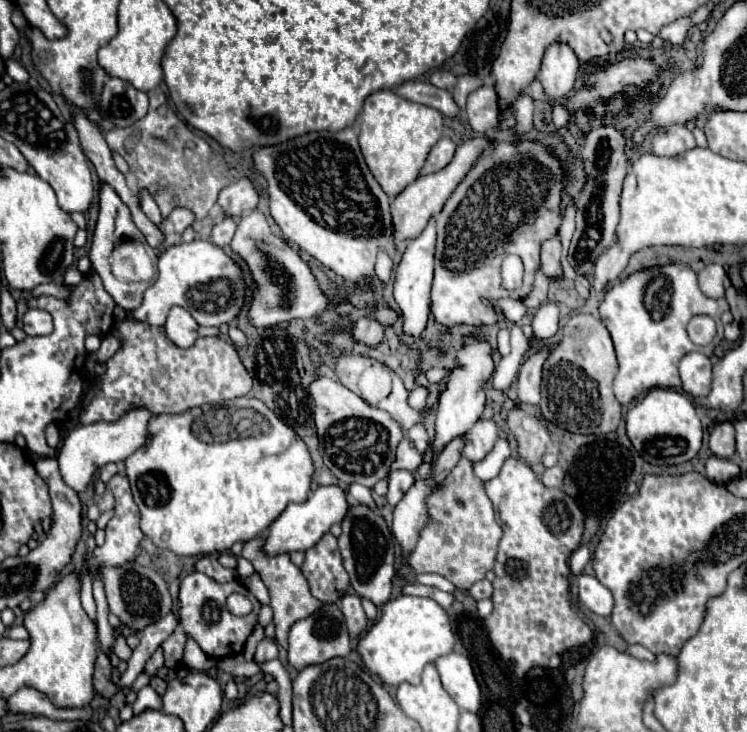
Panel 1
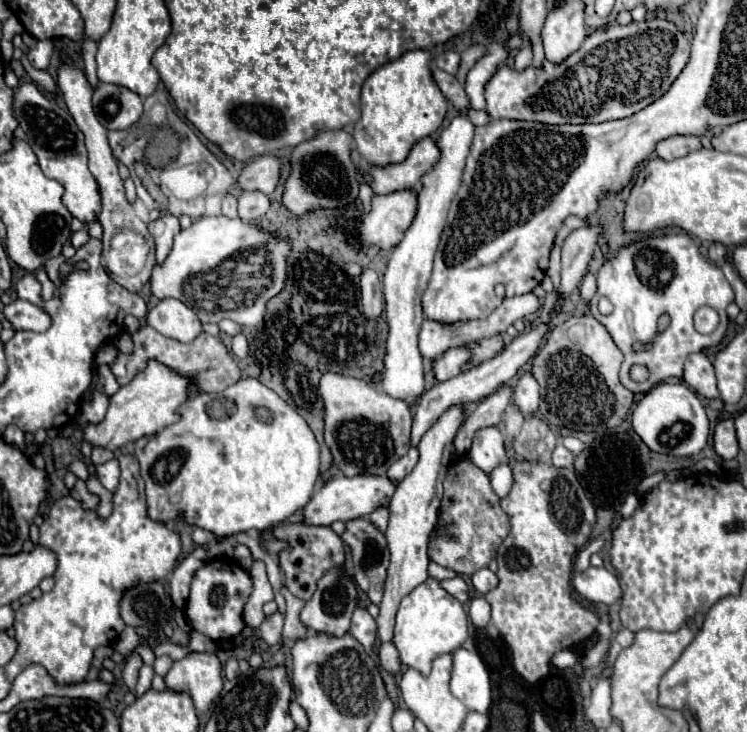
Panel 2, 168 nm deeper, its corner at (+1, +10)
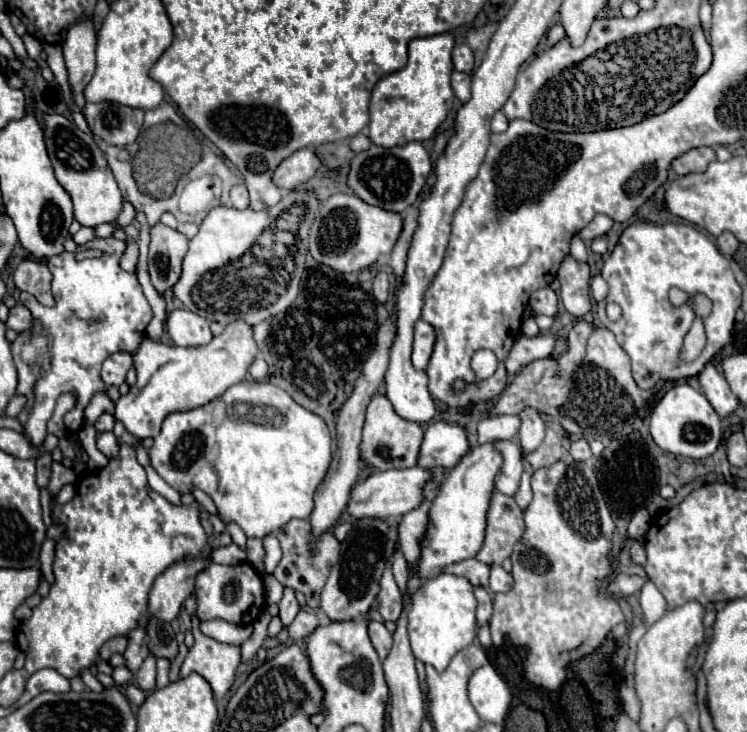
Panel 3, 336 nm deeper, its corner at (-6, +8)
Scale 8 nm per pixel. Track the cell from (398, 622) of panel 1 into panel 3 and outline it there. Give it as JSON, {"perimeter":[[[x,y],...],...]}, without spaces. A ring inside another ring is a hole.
{"perimeter":[[[440,573],[438,577],[424,581],[414,593],[408,611],[408,637],[414,657],[436,667],[436,671],[444,671],[456,651],[468,647],[476,639],[476,605],[474,585],[466,577]]]}

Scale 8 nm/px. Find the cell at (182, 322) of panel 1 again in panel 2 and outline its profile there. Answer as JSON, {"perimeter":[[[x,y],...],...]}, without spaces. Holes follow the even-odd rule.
{"perimeter":[[[163,299],[149,309],[145,323],[161,335],[177,341],[193,341],[201,333],[197,315],[177,299]]]}

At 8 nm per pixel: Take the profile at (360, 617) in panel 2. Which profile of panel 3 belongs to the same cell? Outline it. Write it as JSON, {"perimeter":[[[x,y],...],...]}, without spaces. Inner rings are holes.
{"perimeter":[[[370,621],[368,633],[370,633],[374,649],[378,651],[380,661],[384,661],[388,651],[390,651],[390,647],[392,647],[392,633],[384,627],[384,623],[378,623],[378,621]]]}

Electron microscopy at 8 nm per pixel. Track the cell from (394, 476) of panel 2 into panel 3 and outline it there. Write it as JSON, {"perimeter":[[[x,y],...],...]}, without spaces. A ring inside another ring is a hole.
{"perimeter":[[[434,421],[424,433],[418,465],[428,469],[438,467],[444,473],[450,473],[468,451],[470,445],[466,441],[468,437],[462,425],[450,421]]]}

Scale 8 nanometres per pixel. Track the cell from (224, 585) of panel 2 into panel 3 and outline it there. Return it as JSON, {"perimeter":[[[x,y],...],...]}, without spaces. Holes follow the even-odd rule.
{"perimeter":[[[212,563],[208,565],[196,577],[196,587],[192,595],[196,599],[196,617],[200,621],[218,617],[230,623],[254,623],[260,611],[266,607],[262,575],[256,573],[250,563],[240,563],[240,565]]]}

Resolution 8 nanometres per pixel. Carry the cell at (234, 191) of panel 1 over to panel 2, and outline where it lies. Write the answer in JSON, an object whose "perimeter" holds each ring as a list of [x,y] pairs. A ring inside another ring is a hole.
{"perimeter":[[[261,155],[245,163],[239,173],[239,191],[261,191],[265,195],[273,193],[279,181],[279,159],[271,155]]]}

